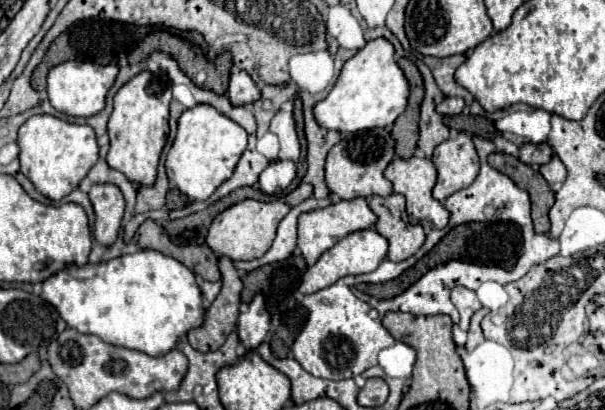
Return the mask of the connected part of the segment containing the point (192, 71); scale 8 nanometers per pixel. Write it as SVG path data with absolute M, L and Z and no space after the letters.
M159 30L159 32L151 32L149 36L145 36L145 40L129 54L129 64L137 64L137 62L143 62L149 58L151 52L167 52L177 64L179 68L183 70L183 74L187 74L199 88L207 88L207 90L213 90L215 94L225 94L227 92L227 84L229 84L229 72L231 72L231 54L221 54L217 58L205 58L201 48L195 46L195 44L189 44L185 42L183 38L177 38L173 34L169 34L167 30Z

